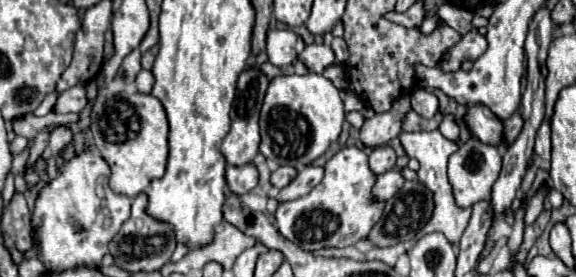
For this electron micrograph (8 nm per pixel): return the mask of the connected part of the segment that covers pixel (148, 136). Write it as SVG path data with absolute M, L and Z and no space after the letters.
M120 92L110 98L104 112L92 122L94 146L108 162L112 176L110 188L116 194L138 196L154 178L162 178L168 162L168 120L162 102L150 94Z

